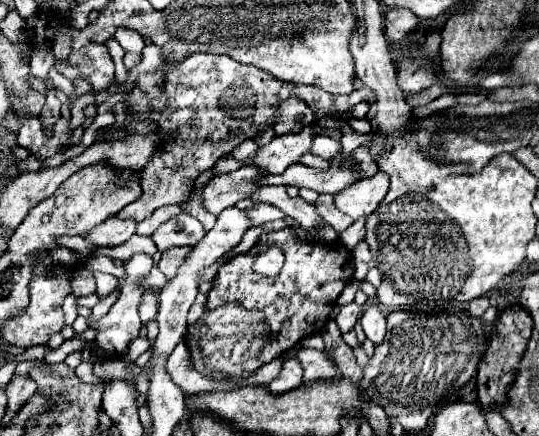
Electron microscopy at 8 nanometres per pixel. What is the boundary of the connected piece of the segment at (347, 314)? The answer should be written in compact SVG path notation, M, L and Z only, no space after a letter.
M351 301L351 303L343 305L343 307L341 307L341 311L339 311L339 315L337 315L337 319L335 319L335 323L337 323L337 325L339 325L339 329L341 329L341 333L351 331L351 329L353 329L353 325L357 323L359 315L361 315L361 309L359 309L359 305L357 305L355 301Z

